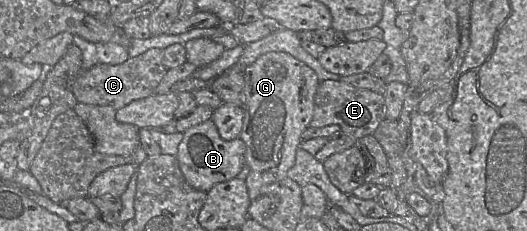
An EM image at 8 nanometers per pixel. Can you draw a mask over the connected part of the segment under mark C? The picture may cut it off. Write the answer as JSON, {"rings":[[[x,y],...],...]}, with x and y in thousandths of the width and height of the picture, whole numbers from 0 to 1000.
{"rings":[[[137,190],[123,229],[129,381],[137,355],[137,403],[148,446],[211,459],[218,476],[230,472],[250,437],[292,407],[296,377],[317,312],[309,281],[309,242],[309,212],[290,208],[245,251],[231,277],[188,277],[156,307],[156,225]]]}

